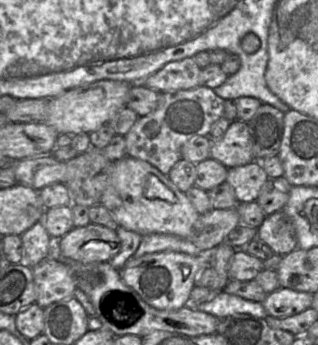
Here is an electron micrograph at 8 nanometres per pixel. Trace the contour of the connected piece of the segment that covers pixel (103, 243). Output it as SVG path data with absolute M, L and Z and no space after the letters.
M89 223L87 226L74 227L58 240L63 257L82 263L109 262L121 248L115 230Z

